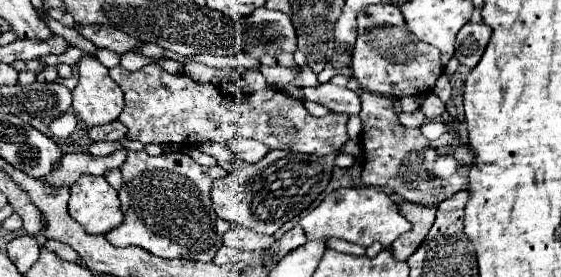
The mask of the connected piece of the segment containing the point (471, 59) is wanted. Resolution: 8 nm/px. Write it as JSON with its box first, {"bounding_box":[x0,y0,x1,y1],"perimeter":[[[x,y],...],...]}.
{"bounding_box":[455,24,491,68],"perimeter":[[[465,24],[455,42],[455,58],[467,66],[475,68],[485,52],[485,46],[491,38],[491,28],[485,24]]]}

